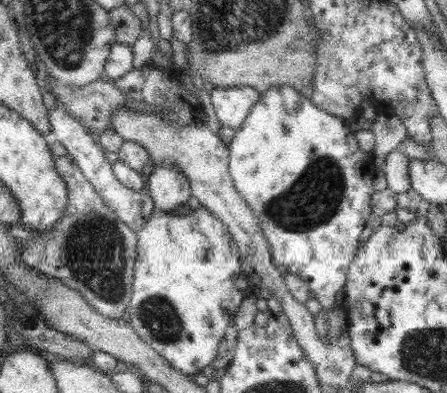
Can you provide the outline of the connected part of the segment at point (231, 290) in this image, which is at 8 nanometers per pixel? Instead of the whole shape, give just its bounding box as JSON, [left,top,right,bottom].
[128,204,253,376]

